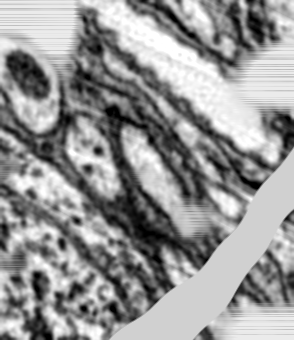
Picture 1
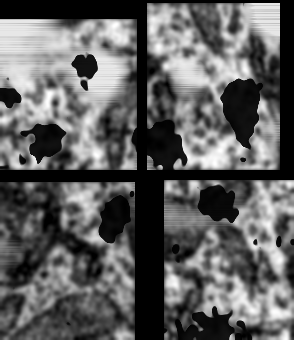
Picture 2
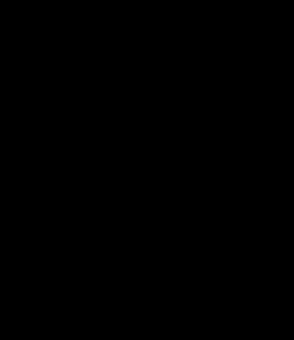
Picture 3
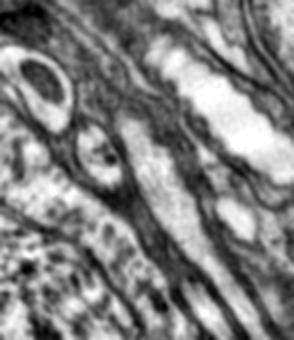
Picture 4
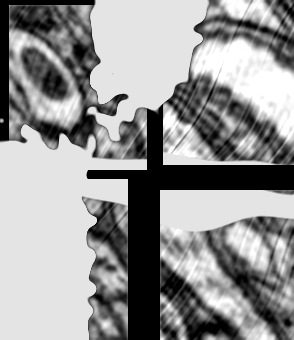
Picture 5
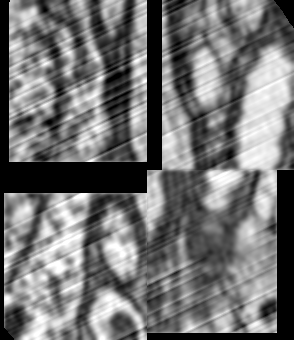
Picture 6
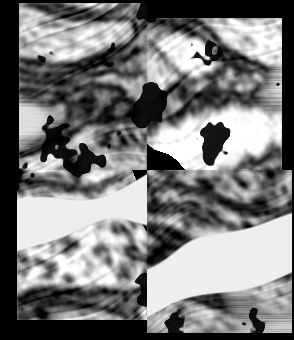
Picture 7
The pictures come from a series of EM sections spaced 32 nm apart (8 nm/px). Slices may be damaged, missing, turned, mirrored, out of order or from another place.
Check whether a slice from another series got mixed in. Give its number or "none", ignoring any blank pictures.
2

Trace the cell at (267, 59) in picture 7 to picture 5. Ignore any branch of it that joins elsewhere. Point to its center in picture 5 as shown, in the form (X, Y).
(170, 234)

